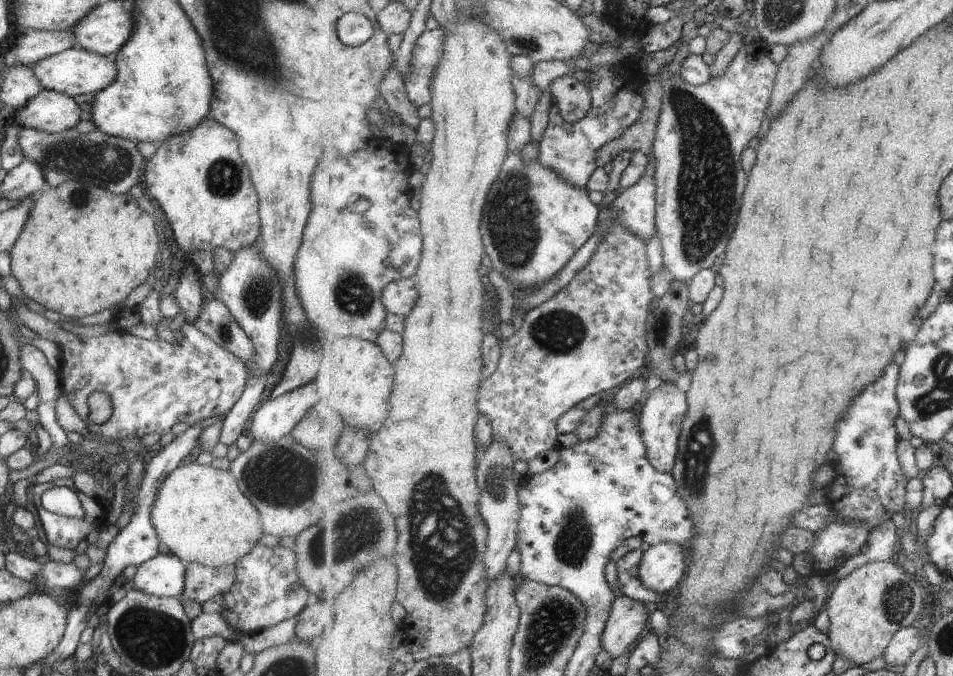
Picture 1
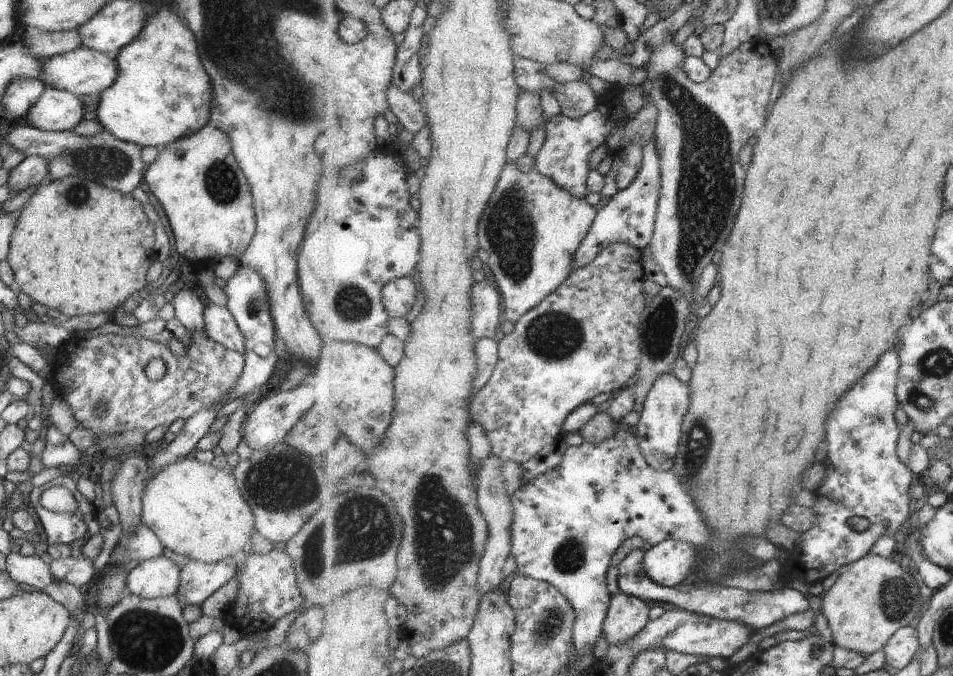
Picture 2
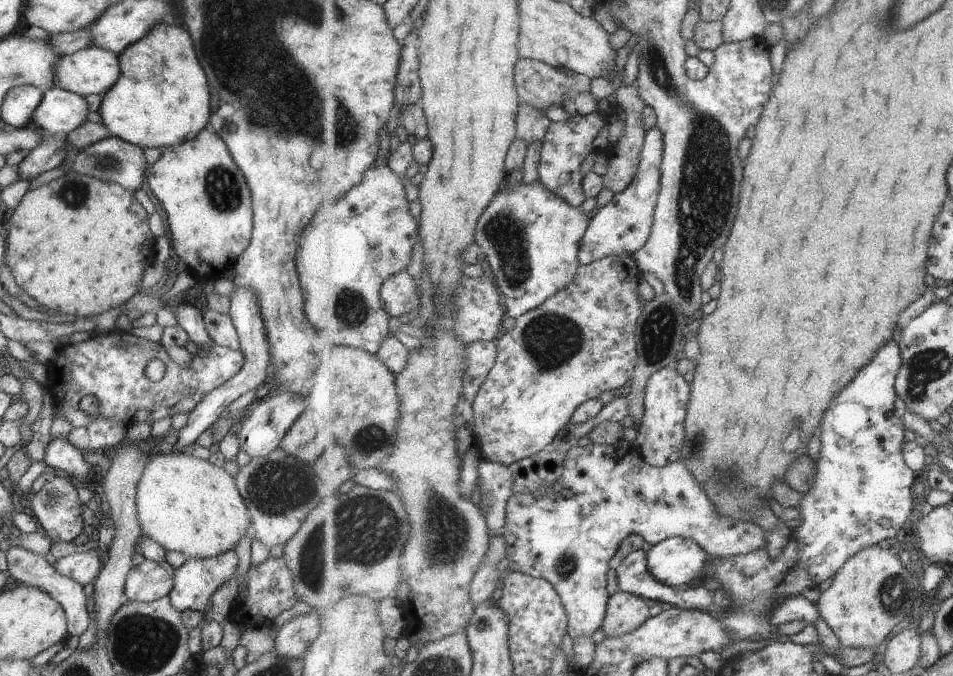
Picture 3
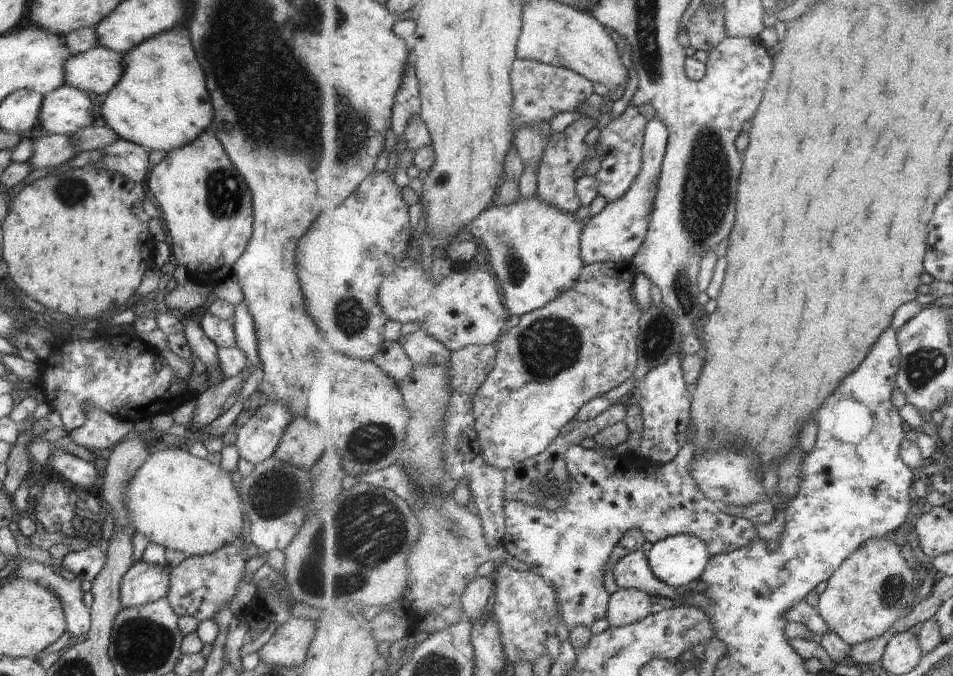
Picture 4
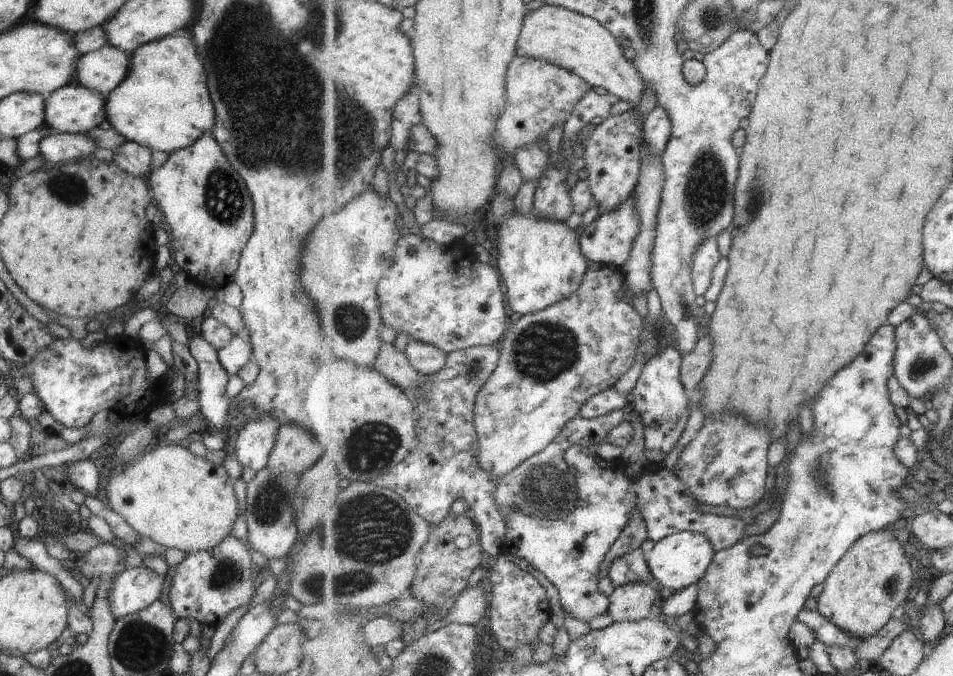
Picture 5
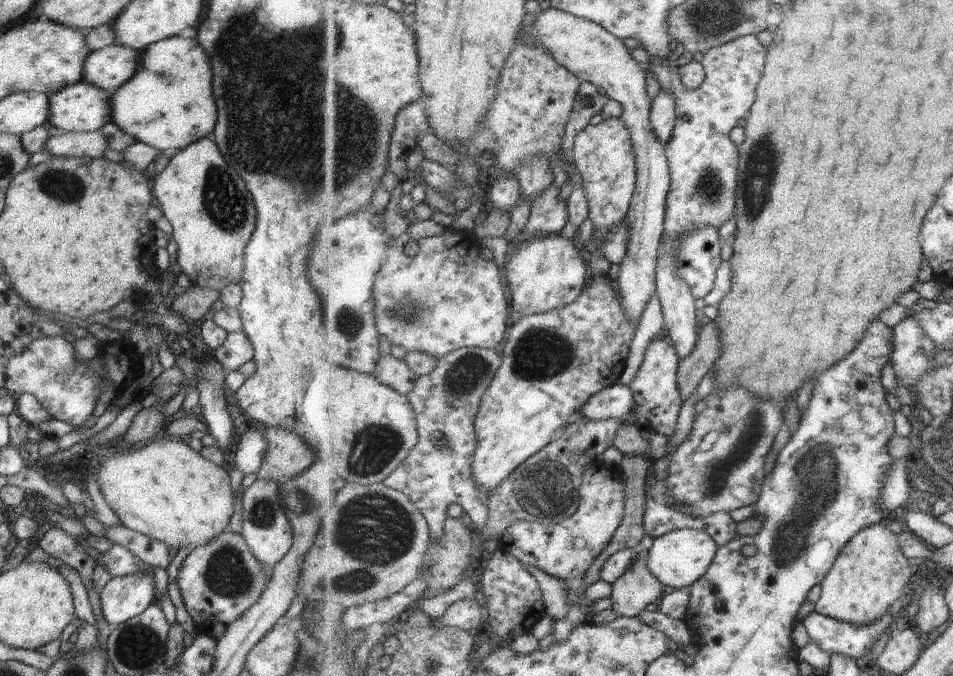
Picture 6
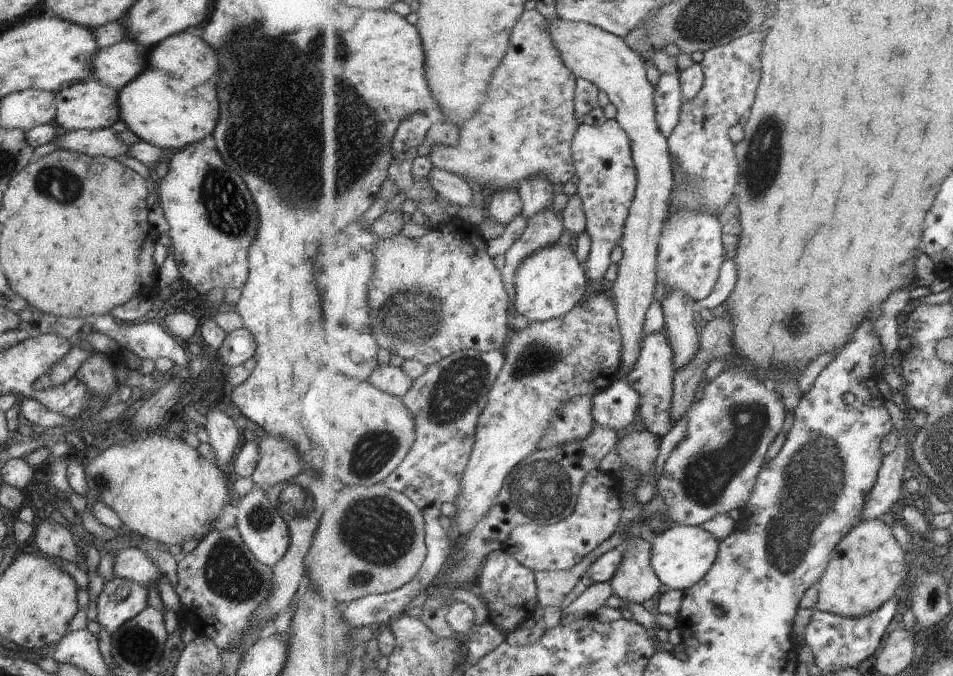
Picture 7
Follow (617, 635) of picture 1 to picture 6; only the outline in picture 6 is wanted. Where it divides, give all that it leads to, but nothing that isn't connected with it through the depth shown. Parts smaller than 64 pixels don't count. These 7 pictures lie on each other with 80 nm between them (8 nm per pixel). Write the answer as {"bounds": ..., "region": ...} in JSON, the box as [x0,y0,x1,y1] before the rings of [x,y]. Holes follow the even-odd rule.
{"bounds":[610,551,663,617],"region":[[[639,551],[639,560],[614,584],[610,610],[619,617],[640,617],[649,604],[662,598],[663,585],[649,570],[647,553]]]}

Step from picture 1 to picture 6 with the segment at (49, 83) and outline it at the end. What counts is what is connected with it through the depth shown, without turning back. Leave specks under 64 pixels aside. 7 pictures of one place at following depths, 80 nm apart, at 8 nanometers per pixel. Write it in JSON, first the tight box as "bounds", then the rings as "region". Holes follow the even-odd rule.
{"bounds":[82,43,139,92],"region":[[[111,43],[89,51],[82,62],[85,83],[112,92],[134,73],[139,51]]]}

